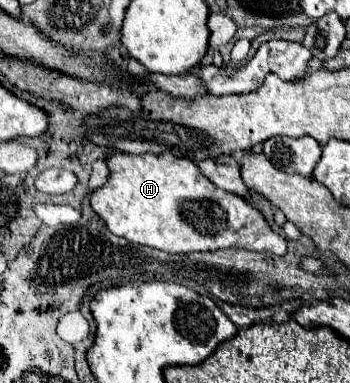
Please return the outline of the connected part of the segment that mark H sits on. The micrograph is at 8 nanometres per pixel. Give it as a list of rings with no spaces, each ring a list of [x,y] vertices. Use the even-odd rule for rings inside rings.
[[[113,153],[109,159],[107,159],[107,165],[109,165],[109,179],[103,187],[95,189],[93,195],[91,195],[91,207],[93,211],[107,223],[109,231],[113,235],[119,235],[119,237],[125,237],[127,241],[131,243],[137,243],[137,245],[145,245],[145,247],[153,247],[153,249],[161,249],[161,251],[167,251],[167,253],[193,253],[193,251],[219,251],[219,249],[231,249],[231,247],[237,247],[237,249],[249,249],[249,251],[269,251],[269,253],[275,253],[275,255],[285,255],[287,253],[287,241],[285,237],[277,235],[271,225],[267,223],[267,219],[263,217],[263,213],[259,209],[255,209],[249,201],[245,201],[243,197],[237,197],[233,193],[227,193],[219,187],[215,187],[203,173],[201,169],[189,161],[189,159],[177,159],[173,157],[171,153],[163,153],[163,157],[157,157],[157,155],[127,155],[127,153]]]

